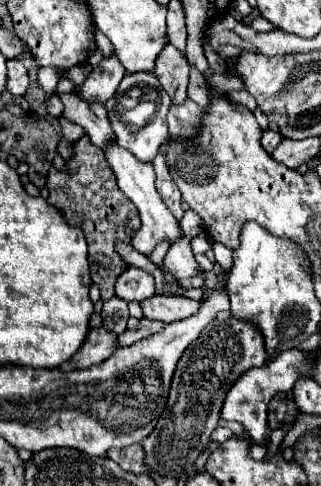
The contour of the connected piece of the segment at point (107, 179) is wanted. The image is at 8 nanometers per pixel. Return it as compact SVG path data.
M88 136L74 144L74 158L68 162L68 168L70 172L50 168L46 186L50 190L48 202L62 212L70 226L78 226L84 232L92 282L100 288L100 298L104 302L114 296L114 282L126 270L126 264L114 250L114 240L124 240L126 244L130 242L130 232L138 228L138 212L134 212L134 206L126 200L126 196L122 196L102 150L90 144Z

